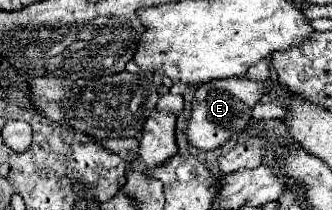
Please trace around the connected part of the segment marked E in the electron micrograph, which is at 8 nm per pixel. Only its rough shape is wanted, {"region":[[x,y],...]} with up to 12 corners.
{"region":[[200,84],[188,140],[214,150],[250,122],[264,84]]}

